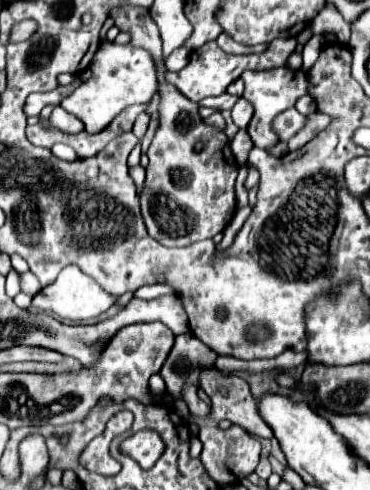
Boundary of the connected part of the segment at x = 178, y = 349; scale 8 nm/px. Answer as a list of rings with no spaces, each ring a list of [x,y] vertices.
[[[190,334],[176,336],[176,344],[172,346],[160,376],[166,382],[168,394],[174,398],[174,410],[182,418],[188,418],[188,406],[184,402],[182,390],[184,386],[200,388],[200,372],[204,368],[212,368],[218,354],[210,350],[200,338]]]

